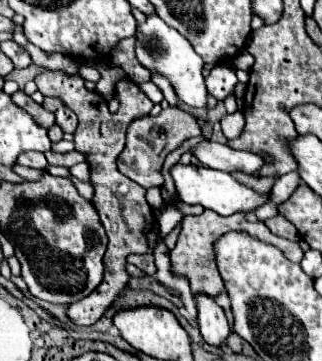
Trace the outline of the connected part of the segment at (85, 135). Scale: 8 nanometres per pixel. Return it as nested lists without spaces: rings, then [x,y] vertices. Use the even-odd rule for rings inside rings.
[[[43,71],[41,75],[35,77],[35,83],[37,83],[37,89],[45,97],[47,95],[59,97],[69,109],[73,109],[77,113],[79,127],[77,127],[75,139],[73,139],[75,149],[89,153],[87,161],[91,165],[91,183],[95,187],[93,205],[95,205],[95,209],[101,217],[101,223],[107,231],[107,237],[109,237],[109,245],[107,245],[105,259],[103,259],[105,275],[103,275],[103,281],[99,283],[97,291],[93,291],[85,299],[69,305],[67,315],[77,325],[93,325],[107,311],[107,307],[117,299],[119,291],[129,283],[129,275],[125,271],[127,255],[129,253],[151,253],[155,247],[155,241],[157,241],[159,227],[153,217],[153,209],[145,201],[145,189],[141,185],[133,183],[131,179],[127,179],[125,175],[121,175],[115,165],[117,155],[125,147],[127,125],[137,117],[149,115],[149,111],[153,109],[153,101],[135,83],[126,80],[119,81],[115,86],[114,93],[120,103],[119,111],[111,113],[107,109],[107,101],[97,91],[89,91],[79,73],[69,75],[65,71]]]

